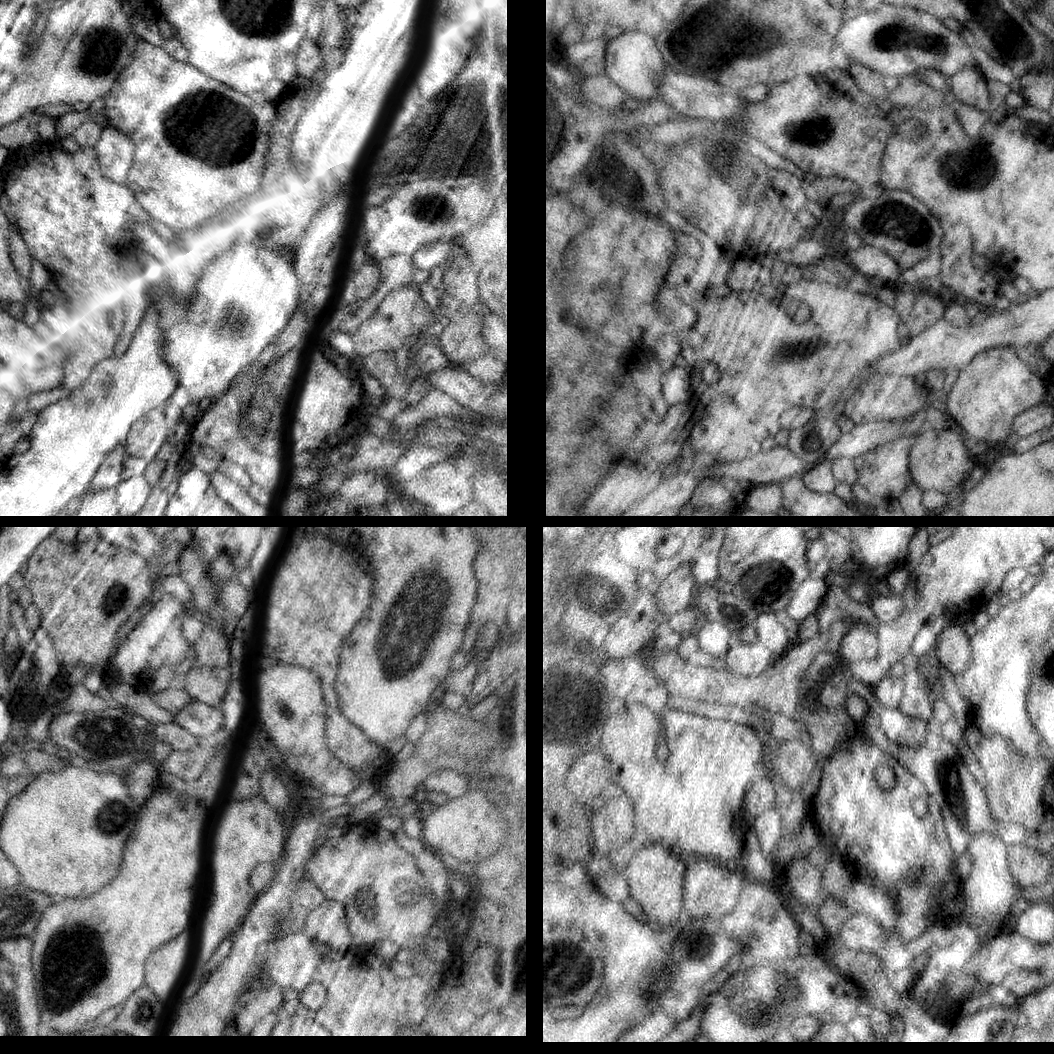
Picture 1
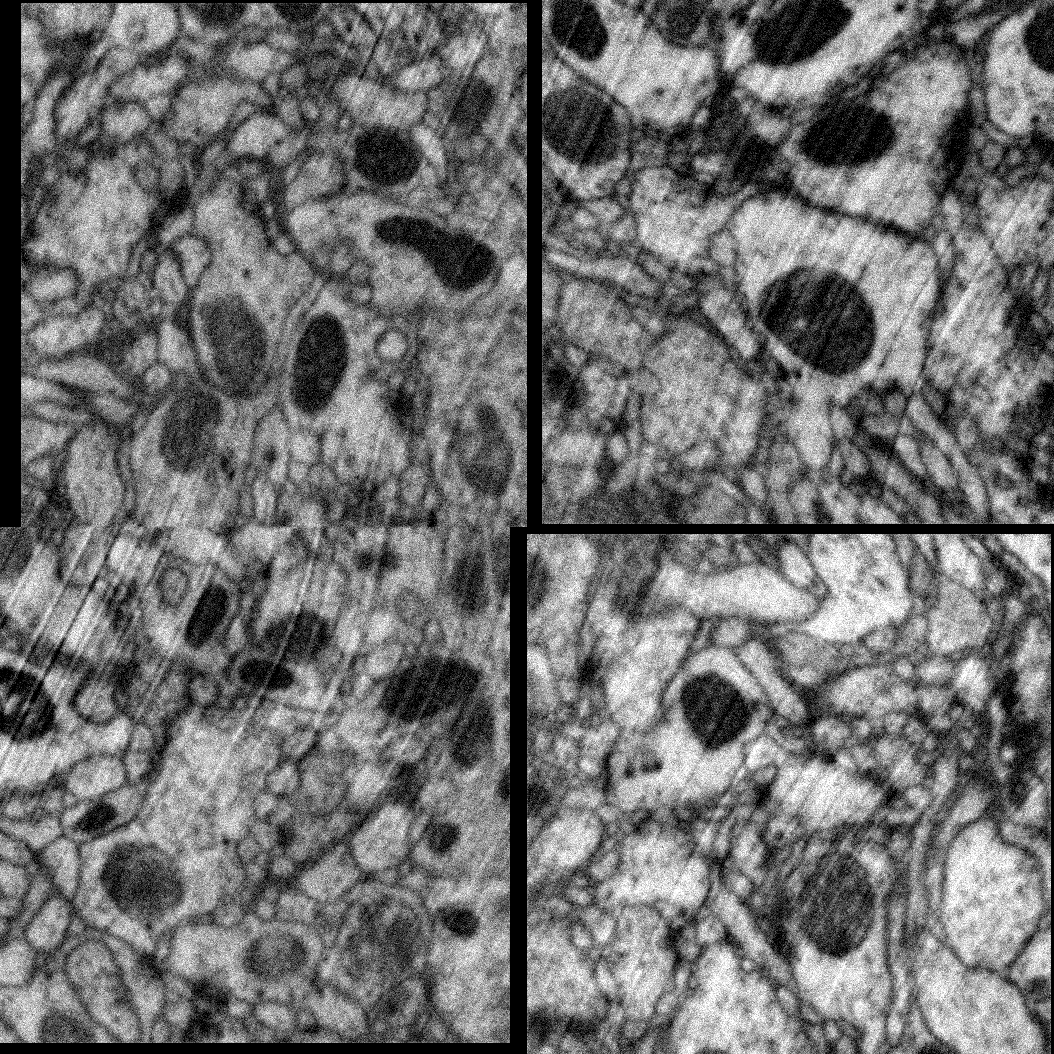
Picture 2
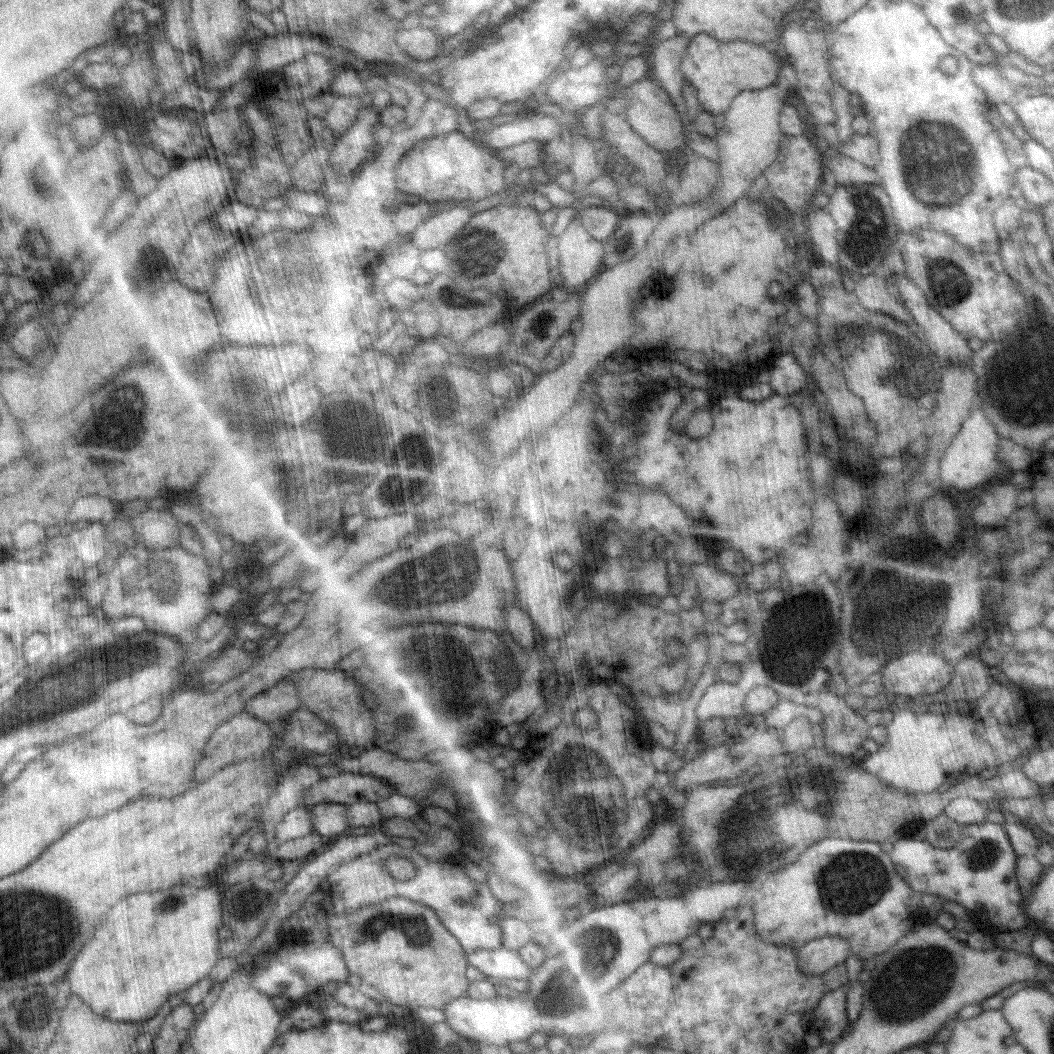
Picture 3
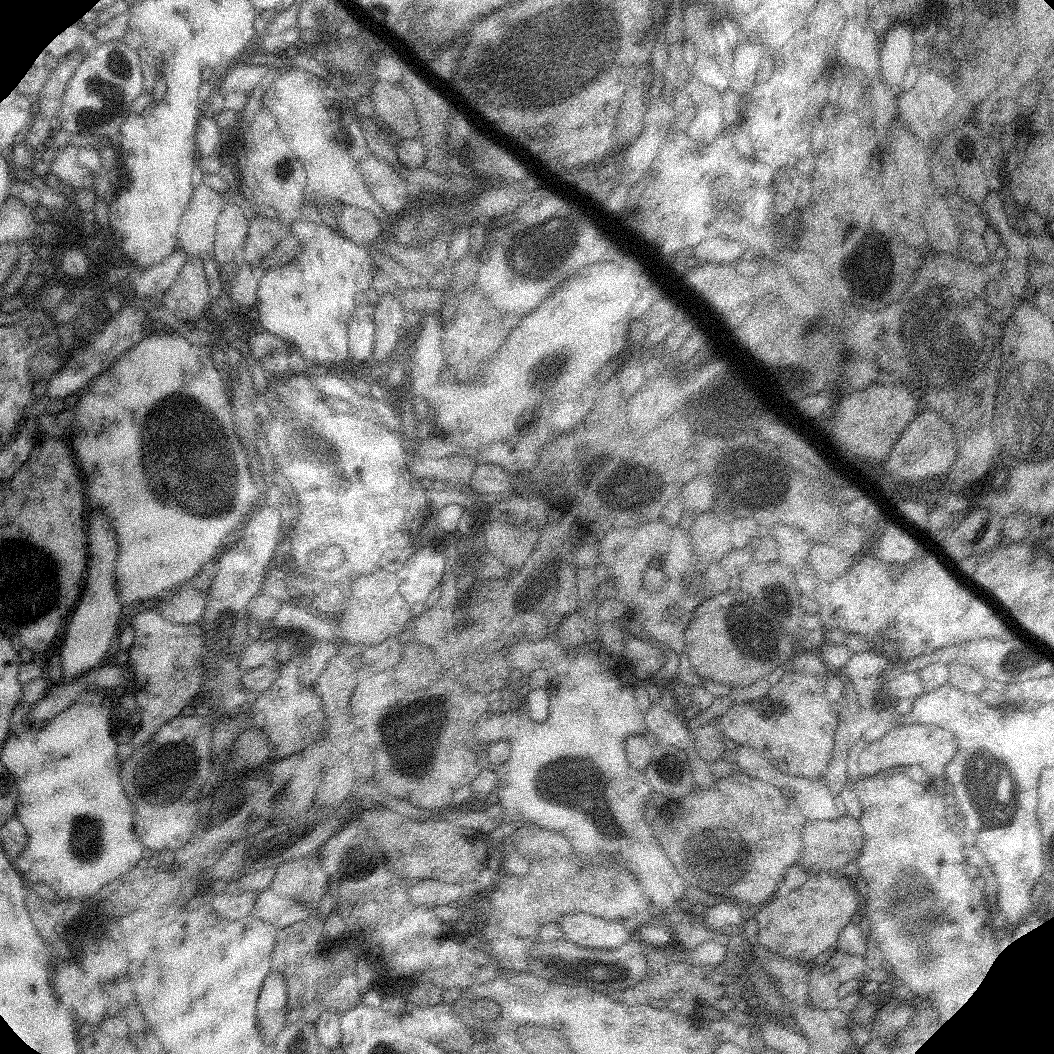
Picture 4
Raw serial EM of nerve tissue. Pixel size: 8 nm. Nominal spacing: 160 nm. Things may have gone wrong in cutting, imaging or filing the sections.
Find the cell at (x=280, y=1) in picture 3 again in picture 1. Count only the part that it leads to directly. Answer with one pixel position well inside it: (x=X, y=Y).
(x=1028, y=866)

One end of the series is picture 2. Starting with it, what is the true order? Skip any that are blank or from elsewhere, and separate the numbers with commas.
2, 4, 1, 3

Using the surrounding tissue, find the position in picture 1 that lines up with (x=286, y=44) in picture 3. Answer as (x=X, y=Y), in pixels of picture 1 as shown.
(x=956, y=819)

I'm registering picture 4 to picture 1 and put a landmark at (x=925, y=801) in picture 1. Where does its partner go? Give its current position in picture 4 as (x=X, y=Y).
(x=1008, y=645)

